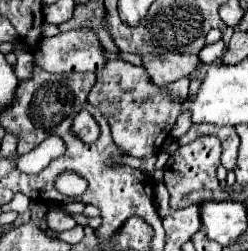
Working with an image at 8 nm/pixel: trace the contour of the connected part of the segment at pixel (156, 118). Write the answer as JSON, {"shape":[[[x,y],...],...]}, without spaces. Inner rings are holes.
{"shape":[[[108,60],[106,68],[98,72],[98,82],[90,90],[88,102],[108,120],[118,148],[130,156],[150,158],[162,150],[162,144],[180,115],[180,109],[172,106],[180,106],[183,98],[188,96],[189,85],[190,79],[186,77],[168,86],[154,86],[142,66],[124,60]]]}

